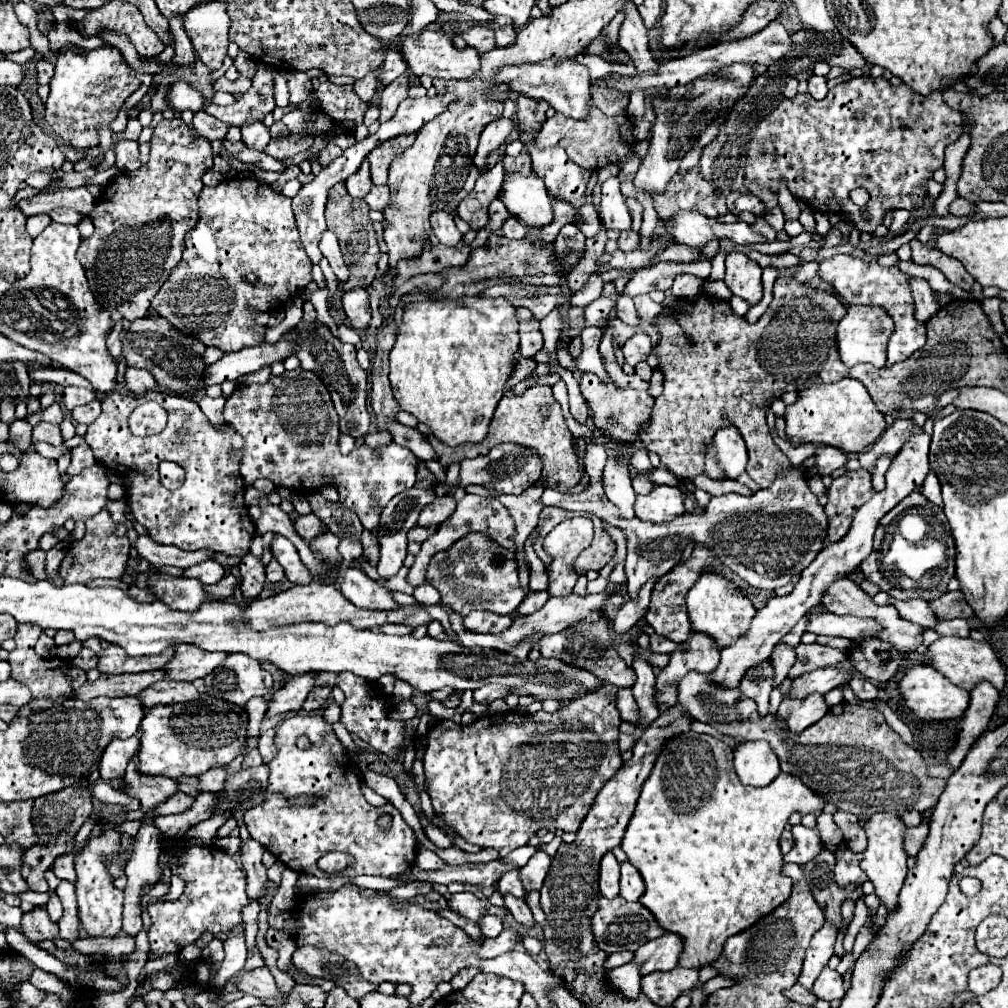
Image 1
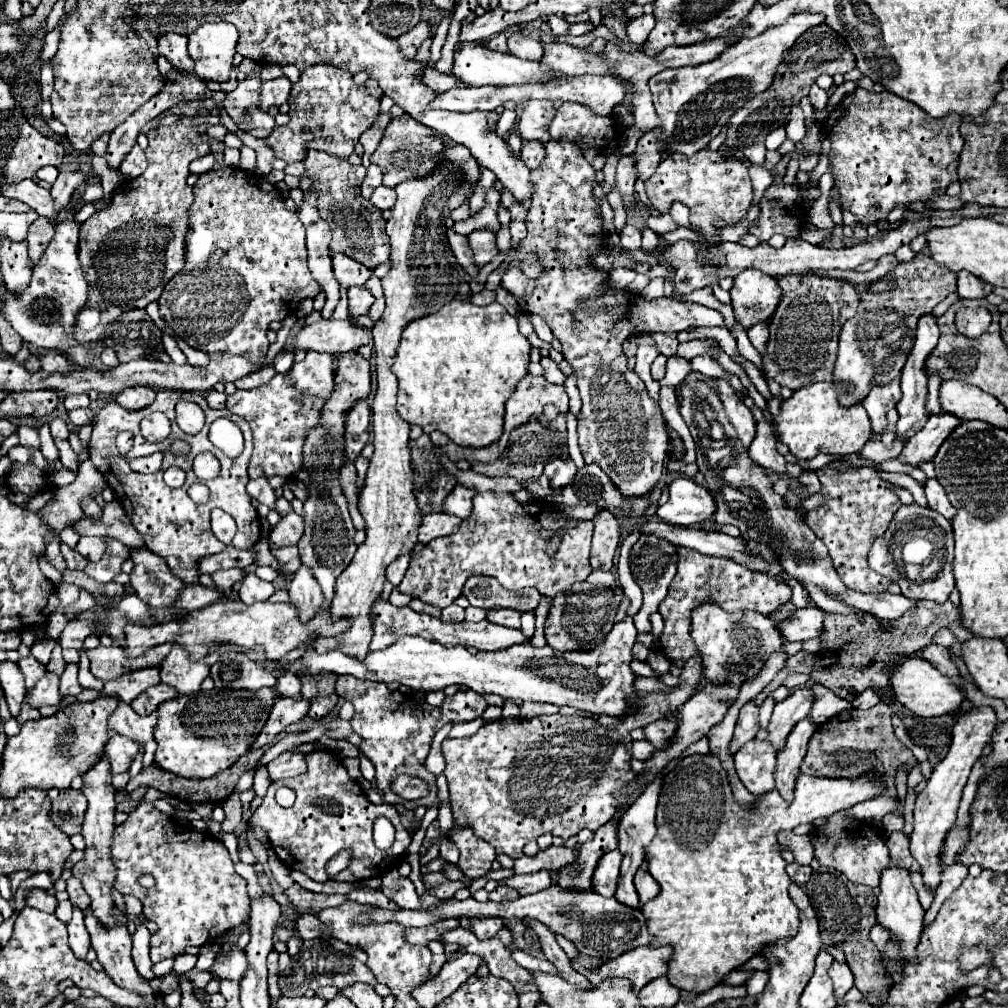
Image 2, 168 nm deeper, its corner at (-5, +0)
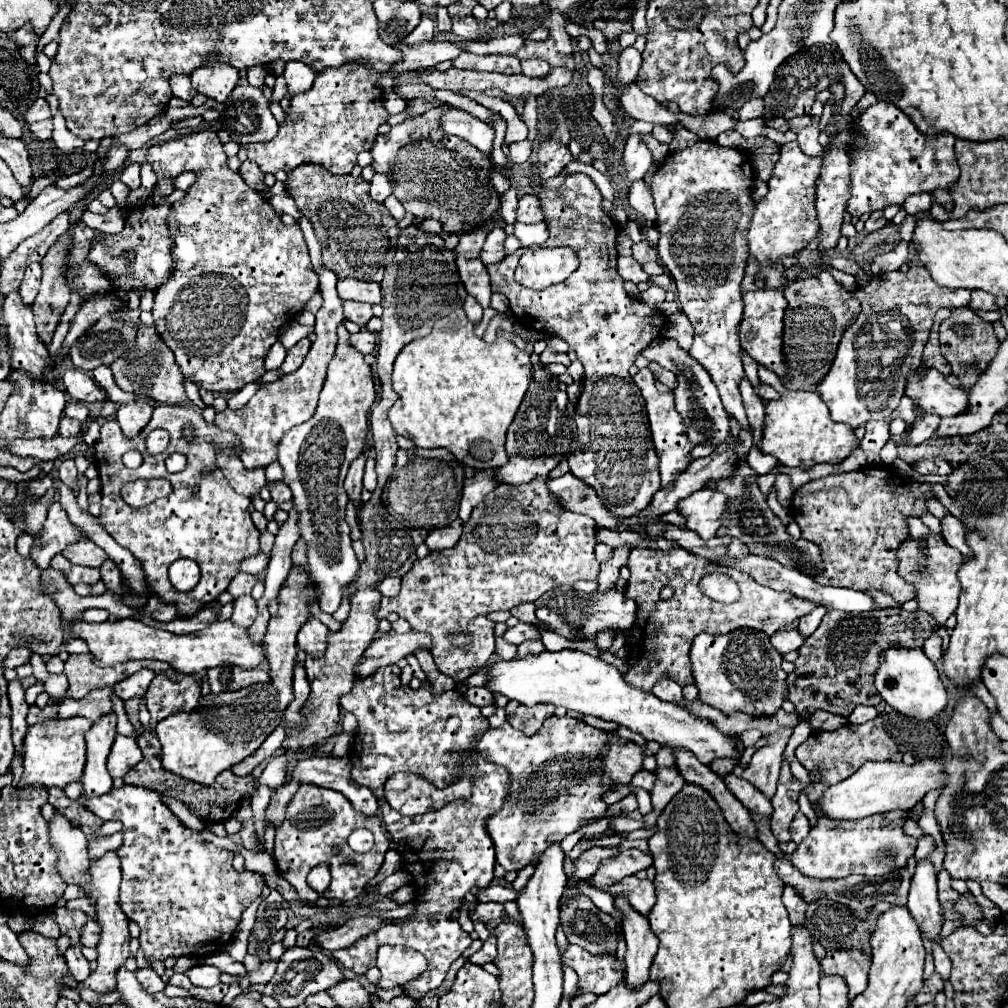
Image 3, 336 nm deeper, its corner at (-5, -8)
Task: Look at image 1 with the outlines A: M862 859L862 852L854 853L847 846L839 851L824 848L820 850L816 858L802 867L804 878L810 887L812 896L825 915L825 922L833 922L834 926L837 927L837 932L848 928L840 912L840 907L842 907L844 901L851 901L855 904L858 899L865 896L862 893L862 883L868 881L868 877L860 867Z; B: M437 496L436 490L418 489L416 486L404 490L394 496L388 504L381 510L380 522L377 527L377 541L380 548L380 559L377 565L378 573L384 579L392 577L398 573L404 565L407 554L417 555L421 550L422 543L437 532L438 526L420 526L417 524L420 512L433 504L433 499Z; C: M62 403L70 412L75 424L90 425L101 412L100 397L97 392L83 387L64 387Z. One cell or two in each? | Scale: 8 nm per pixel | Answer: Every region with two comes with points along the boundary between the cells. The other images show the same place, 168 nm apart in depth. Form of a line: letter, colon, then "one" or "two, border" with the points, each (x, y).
A: two, border (832, 851), (834, 858), (834, 880), (840, 886), (851, 883), (858, 883), (861, 886)
B: two, border (417, 524), (406, 534), (408, 553)
C: two, border (98, 397), (83, 404), (69, 411)

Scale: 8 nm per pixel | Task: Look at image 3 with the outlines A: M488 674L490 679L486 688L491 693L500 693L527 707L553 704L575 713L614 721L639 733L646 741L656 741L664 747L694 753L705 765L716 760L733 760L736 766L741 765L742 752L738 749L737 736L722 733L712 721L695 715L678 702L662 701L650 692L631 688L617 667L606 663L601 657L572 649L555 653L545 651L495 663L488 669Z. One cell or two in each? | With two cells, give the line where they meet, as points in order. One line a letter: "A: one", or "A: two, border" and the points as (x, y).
A: one

